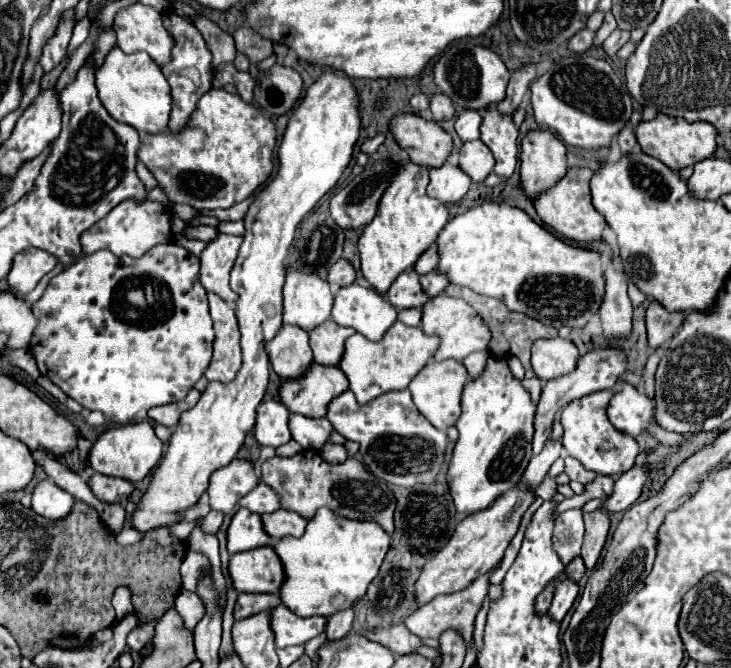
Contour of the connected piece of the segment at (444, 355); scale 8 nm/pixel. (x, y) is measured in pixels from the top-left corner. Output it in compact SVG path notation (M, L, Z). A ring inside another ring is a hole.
M438 294L430 302L424 304L424 308L422 308L422 330L426 334L436 332L438 336L442 336L442 344L440 344L438 352L434 354L436 360L448 360L448 358L462 360L472 352L486 350L490 340L492 340L490 328L480 318L480 314L468 302L464 302L462 298L452 298L448 294Z

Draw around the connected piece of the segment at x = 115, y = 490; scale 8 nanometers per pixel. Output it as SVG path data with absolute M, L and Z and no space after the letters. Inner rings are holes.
M104 474L88 476L88 486L94 492L94 496L106 504L114 504L116 500L124 500L118 504L126 504L126 500L134 488L130 482L126 482L122 478L110 478Z

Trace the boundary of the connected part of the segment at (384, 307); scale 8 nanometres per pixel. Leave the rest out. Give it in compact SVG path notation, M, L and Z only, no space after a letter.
M360 284L342 288L334 298L332 318L340 326L354 328L362 336L378 342L396 322L396 308L378 292Z

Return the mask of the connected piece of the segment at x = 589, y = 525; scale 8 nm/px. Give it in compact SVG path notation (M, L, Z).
M594 510L594 512L586 512L584 514L584 524L586 524L586 536L584 536L584 544L582 544L582 558L588 570L592 570L602 554L602 548L606 544L608 538L608 530L610 530L610 518L608 512L602 510Z

